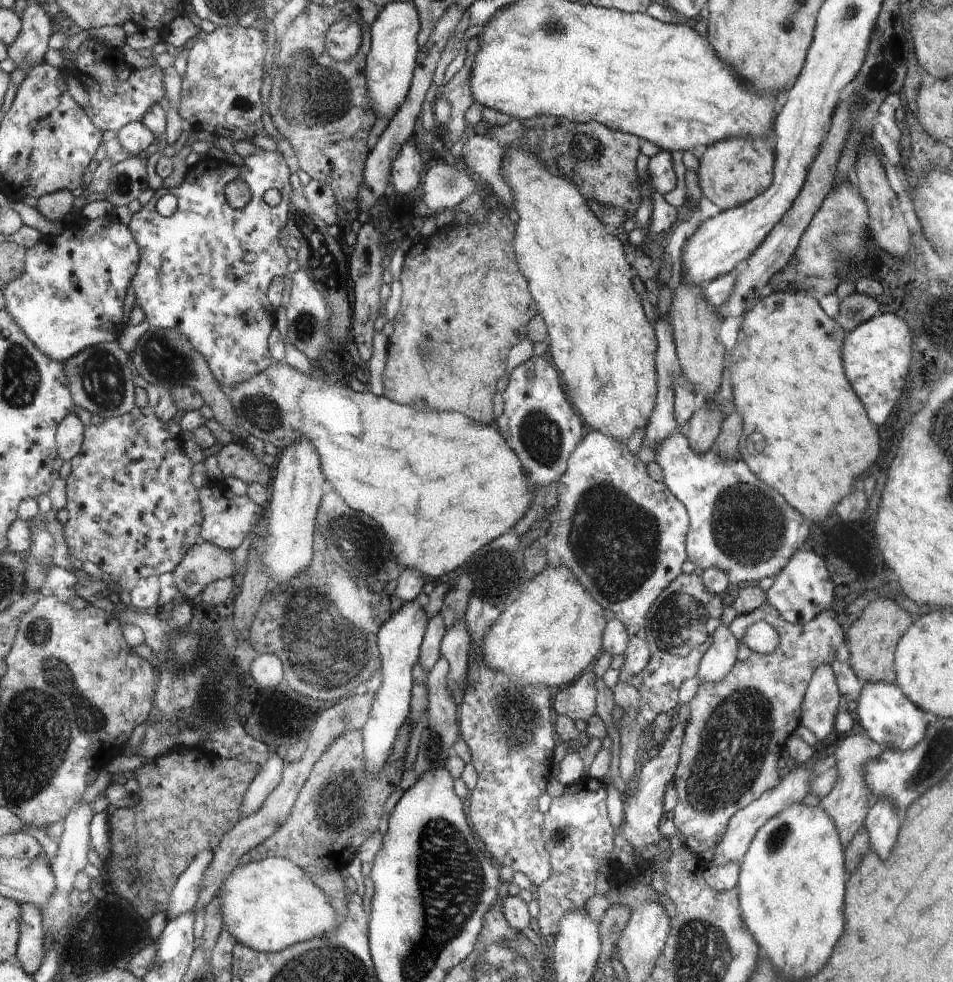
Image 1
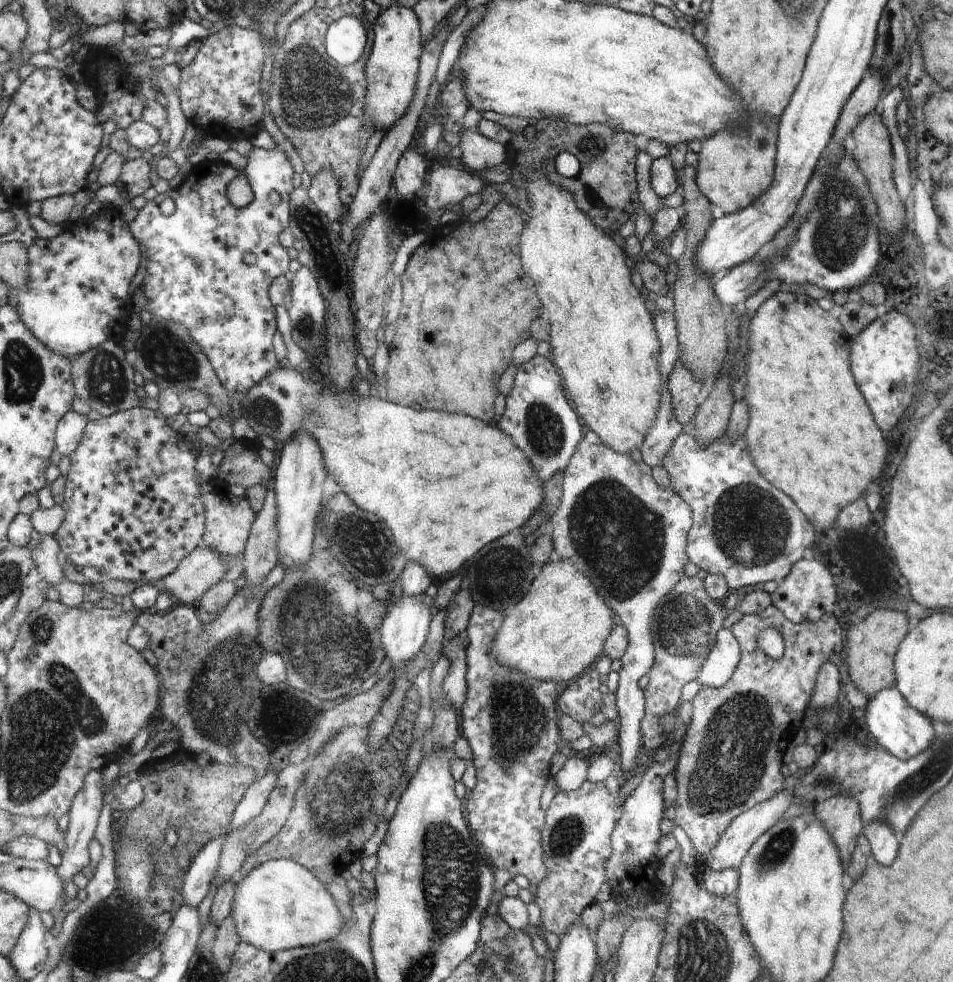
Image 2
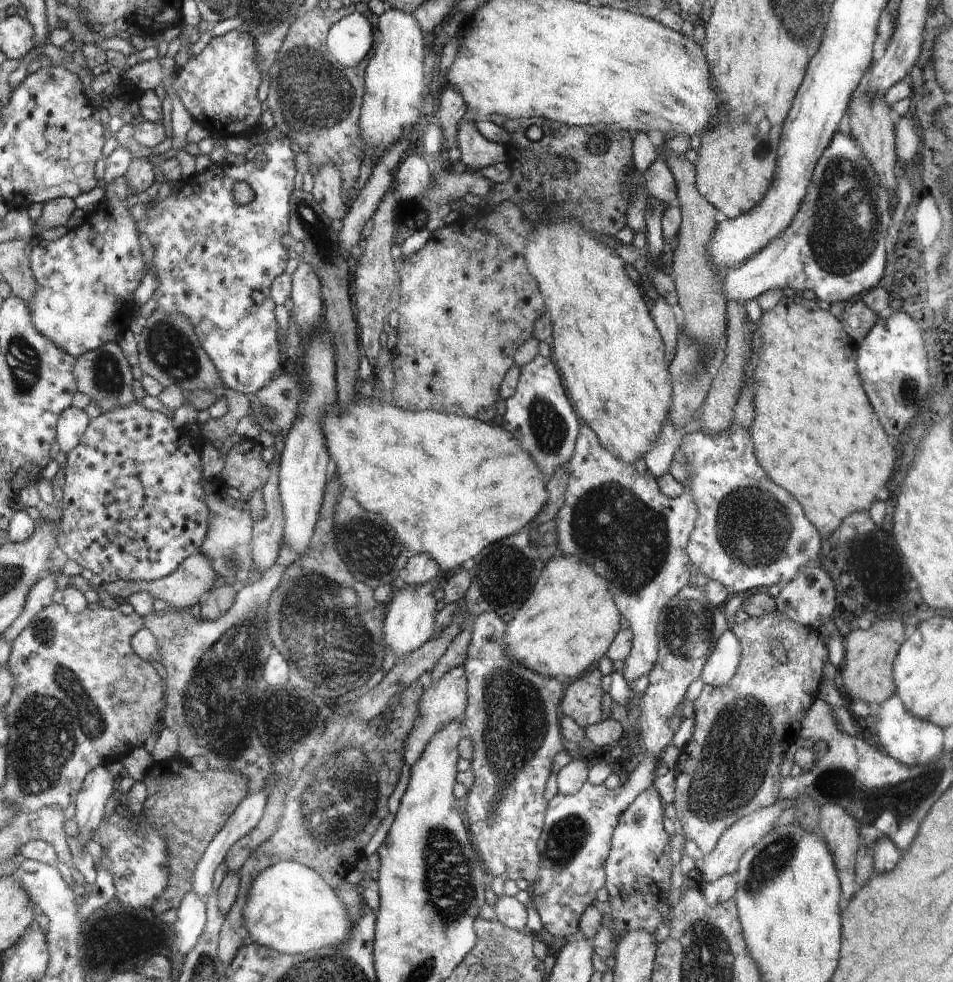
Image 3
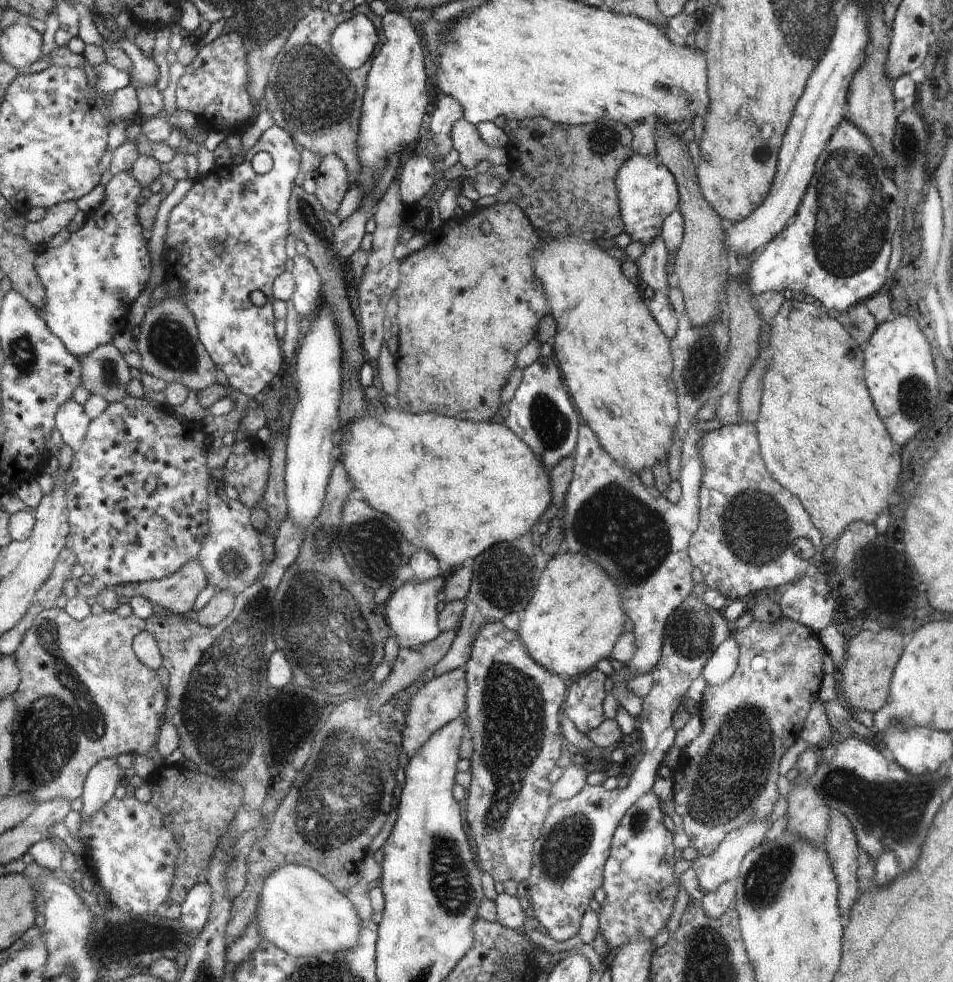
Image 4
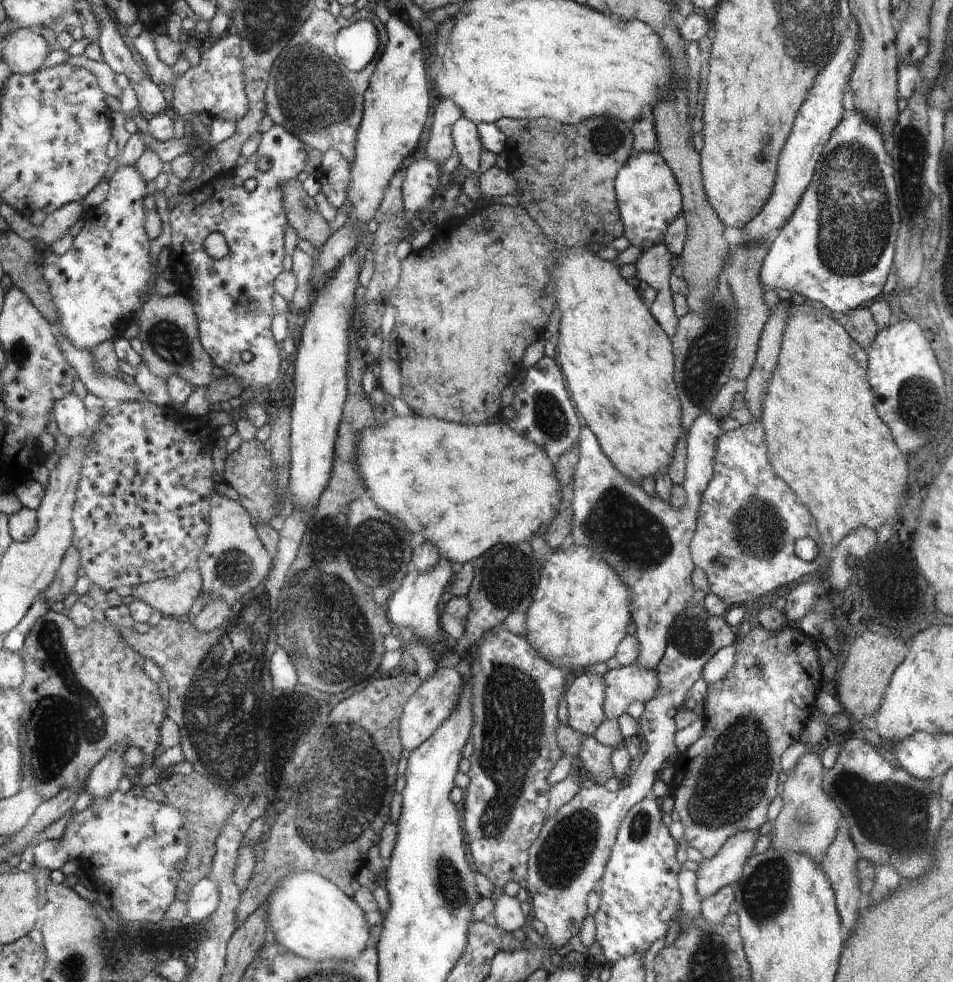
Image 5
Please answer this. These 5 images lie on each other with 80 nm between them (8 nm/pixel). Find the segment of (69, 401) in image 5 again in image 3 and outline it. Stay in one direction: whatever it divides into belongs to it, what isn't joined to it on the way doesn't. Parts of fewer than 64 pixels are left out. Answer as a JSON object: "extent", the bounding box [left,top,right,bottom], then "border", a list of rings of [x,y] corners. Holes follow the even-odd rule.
{"extent":[59,406,90,454],"border":[[[72,406],[62,414],[59,422],[59,439],[61,450],[69,454],[82,441],[82,436],[90,425],[84,410]]]}

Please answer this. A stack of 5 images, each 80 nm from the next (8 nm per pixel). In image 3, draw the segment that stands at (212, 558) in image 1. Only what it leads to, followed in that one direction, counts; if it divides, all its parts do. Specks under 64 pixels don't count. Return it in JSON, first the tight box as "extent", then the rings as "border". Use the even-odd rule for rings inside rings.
{"extent":[103,551,218,611],"border":[[[200,551],[192,557],[189,557],[187,561],[184,561],[175,573],[171,573],[168,577],[162,578],[159,581],[130,582],[118,580],[104,584],[103,588],[114,598],[128,599],[136,592],[150,592],[150,594],[154,596],[154,599],[162,599],[164,602],[168,602],[169,606],[174,606],[174,609],[188,611],[189,608],[200,603],[199,598],[202,595],[209,593],[217,578],[218,574],[216,574],[216,570],[212,570],[212,562],[206,558],[206,554],[202,554]]]}

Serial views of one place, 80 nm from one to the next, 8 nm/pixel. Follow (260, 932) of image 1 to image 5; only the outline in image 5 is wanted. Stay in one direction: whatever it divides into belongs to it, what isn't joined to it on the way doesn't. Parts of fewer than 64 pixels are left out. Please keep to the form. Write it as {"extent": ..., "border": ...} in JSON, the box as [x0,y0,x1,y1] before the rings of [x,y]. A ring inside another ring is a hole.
{"extent":[266,871,371,962],"border":[[[301,871],[289,875],[270,894],[266,924],[269,938],[297,956],[310,960],[334,958],[336,962],[356,961],[369,946],[371,925],[352,894],[322,875]]]}

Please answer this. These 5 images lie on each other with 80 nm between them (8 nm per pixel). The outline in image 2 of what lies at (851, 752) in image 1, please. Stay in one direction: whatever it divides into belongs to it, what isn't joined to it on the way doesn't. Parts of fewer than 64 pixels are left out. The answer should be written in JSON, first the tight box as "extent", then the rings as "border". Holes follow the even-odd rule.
{"extent":[812,795,864,863],"border":[[[836,795],[812,809],[816,819],[828,828],[843,862],[849,863],[864,827],[858,799],[851,795]]]}

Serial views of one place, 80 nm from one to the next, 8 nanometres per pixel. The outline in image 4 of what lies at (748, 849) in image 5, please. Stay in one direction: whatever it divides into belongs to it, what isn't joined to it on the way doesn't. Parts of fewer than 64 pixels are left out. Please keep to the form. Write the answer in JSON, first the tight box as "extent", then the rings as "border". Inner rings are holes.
{"extent":[692,819,769,893],"border":[[[768,819],[756,822],[752,820],[748,825],[732,830],[715,853],[710,856],[698,854],[692,869],[704,893],[714,892],[724,882],[735,882],[739,877],[743,859],[756,849],[756,846],[764,844],[769,828]]]}

